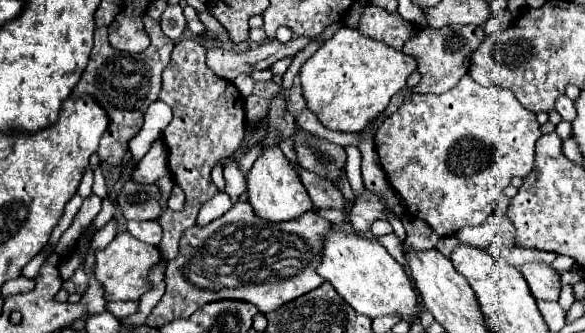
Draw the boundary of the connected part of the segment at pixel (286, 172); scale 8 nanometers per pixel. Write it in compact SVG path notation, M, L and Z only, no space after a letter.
M279 147L265 149L259 155L259 159L253 163L251 171L247 173L247 195L249 195L251 207L255 209L255 215L259 215L261 219L267 219L271 223L297 219L299 215L313 209L307 189L303 187L297 171L289 165L289 161L285 159L285 155Z

